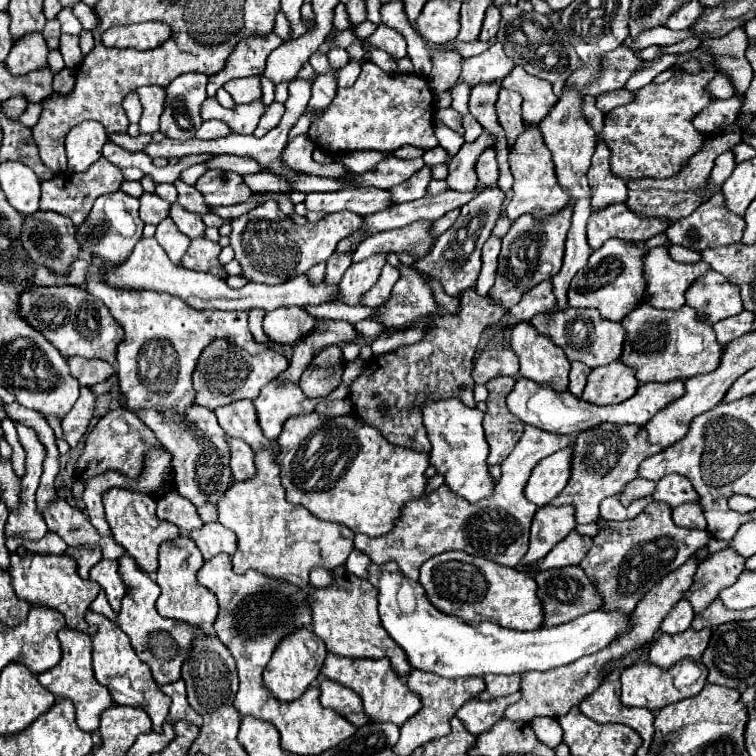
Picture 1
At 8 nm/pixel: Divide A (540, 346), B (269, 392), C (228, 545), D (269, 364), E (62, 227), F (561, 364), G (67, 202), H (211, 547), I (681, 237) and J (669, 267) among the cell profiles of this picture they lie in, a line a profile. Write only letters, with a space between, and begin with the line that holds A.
A F
B
C H
D
E
G
I
J

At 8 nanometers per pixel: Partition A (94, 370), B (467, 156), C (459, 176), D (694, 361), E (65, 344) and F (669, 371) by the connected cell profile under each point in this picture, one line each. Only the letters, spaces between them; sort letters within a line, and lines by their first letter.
A
B C
D F
E

